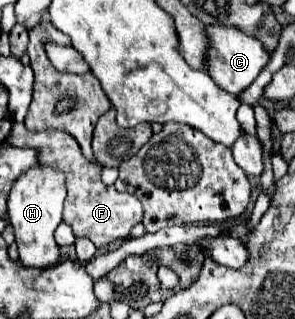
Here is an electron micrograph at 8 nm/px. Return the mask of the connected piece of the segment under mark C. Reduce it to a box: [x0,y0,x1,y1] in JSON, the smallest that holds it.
[208,25,270,95]

